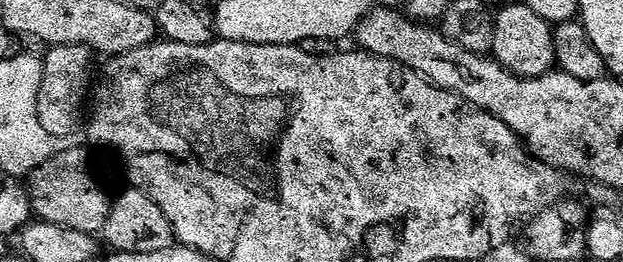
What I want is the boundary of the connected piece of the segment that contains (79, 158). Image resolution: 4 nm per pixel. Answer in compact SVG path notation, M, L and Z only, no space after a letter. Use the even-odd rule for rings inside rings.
M82 147L61 150L53 154L41 166L37 166L26 177L27 196L31 199L32 213L45 222L72 227L90 234L100 231L111 209L112 197L107 196L101 181L95 177Z

